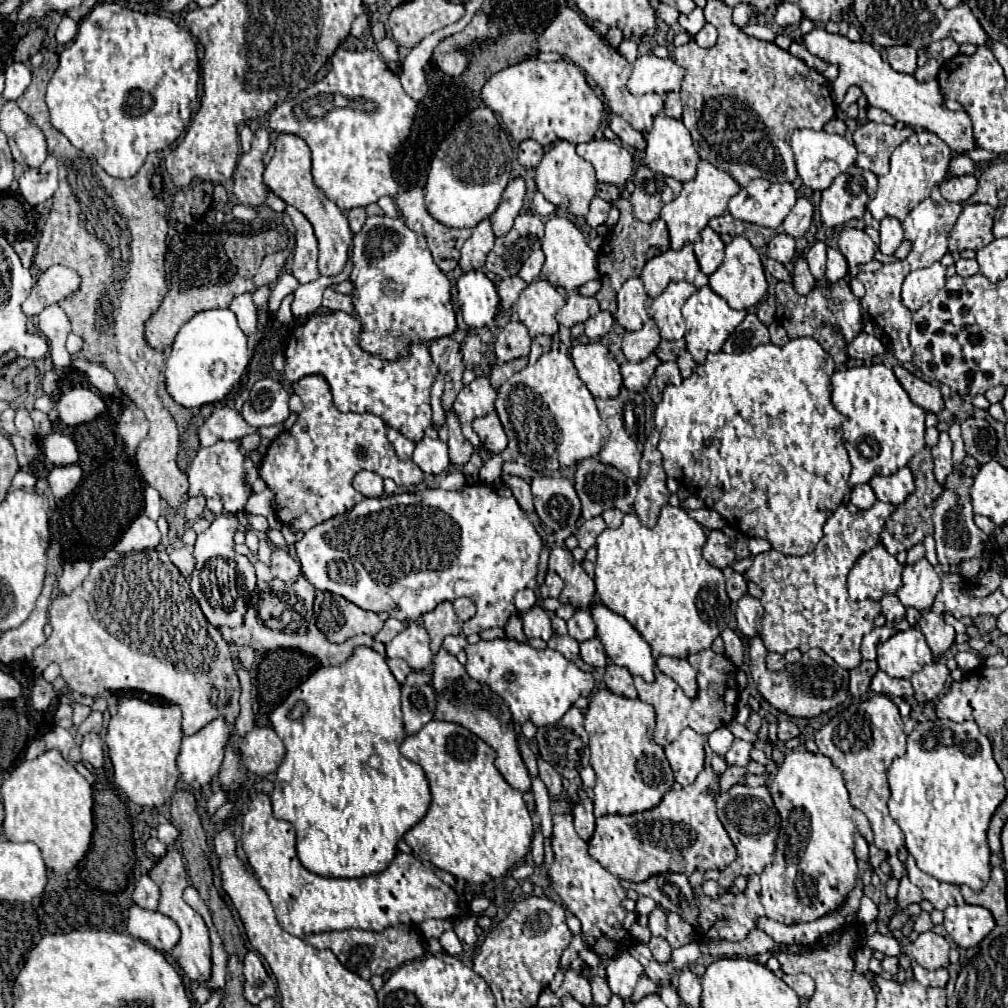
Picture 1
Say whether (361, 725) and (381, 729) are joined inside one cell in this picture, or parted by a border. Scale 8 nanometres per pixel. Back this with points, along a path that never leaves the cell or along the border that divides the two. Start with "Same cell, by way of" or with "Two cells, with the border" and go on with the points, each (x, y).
Same cell, by way of (363, 717)

